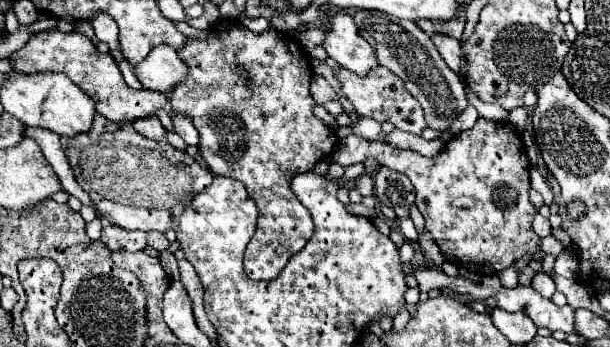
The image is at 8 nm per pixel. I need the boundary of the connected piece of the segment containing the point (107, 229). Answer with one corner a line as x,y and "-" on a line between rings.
99,215
99,219
101,219
101,241
111,251
141,251
141,249
145,249
147,233
117,227
117,225
109,223
107,219
103,219
103,215

